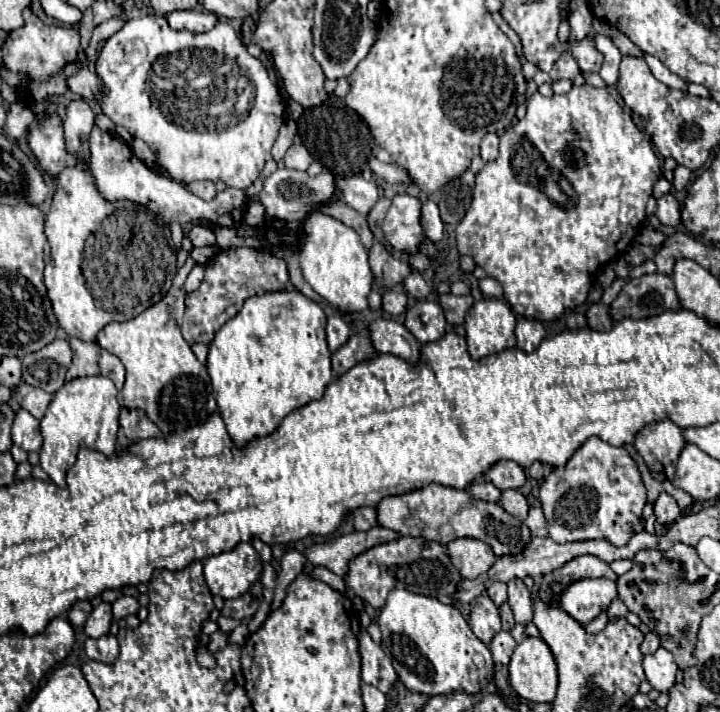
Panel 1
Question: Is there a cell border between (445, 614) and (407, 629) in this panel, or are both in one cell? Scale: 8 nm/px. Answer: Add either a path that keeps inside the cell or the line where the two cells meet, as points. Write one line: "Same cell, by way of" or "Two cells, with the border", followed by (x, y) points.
Same cell, by way of (430, 611), (417, 628)

